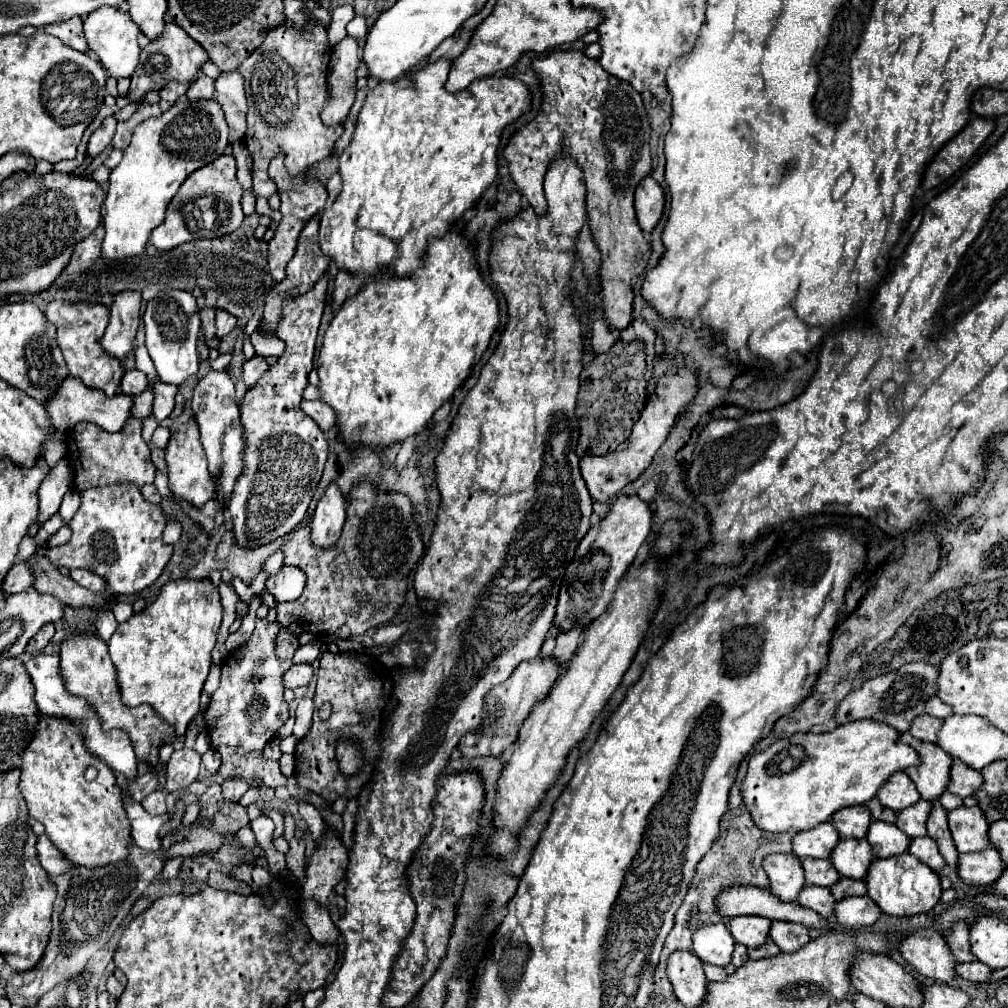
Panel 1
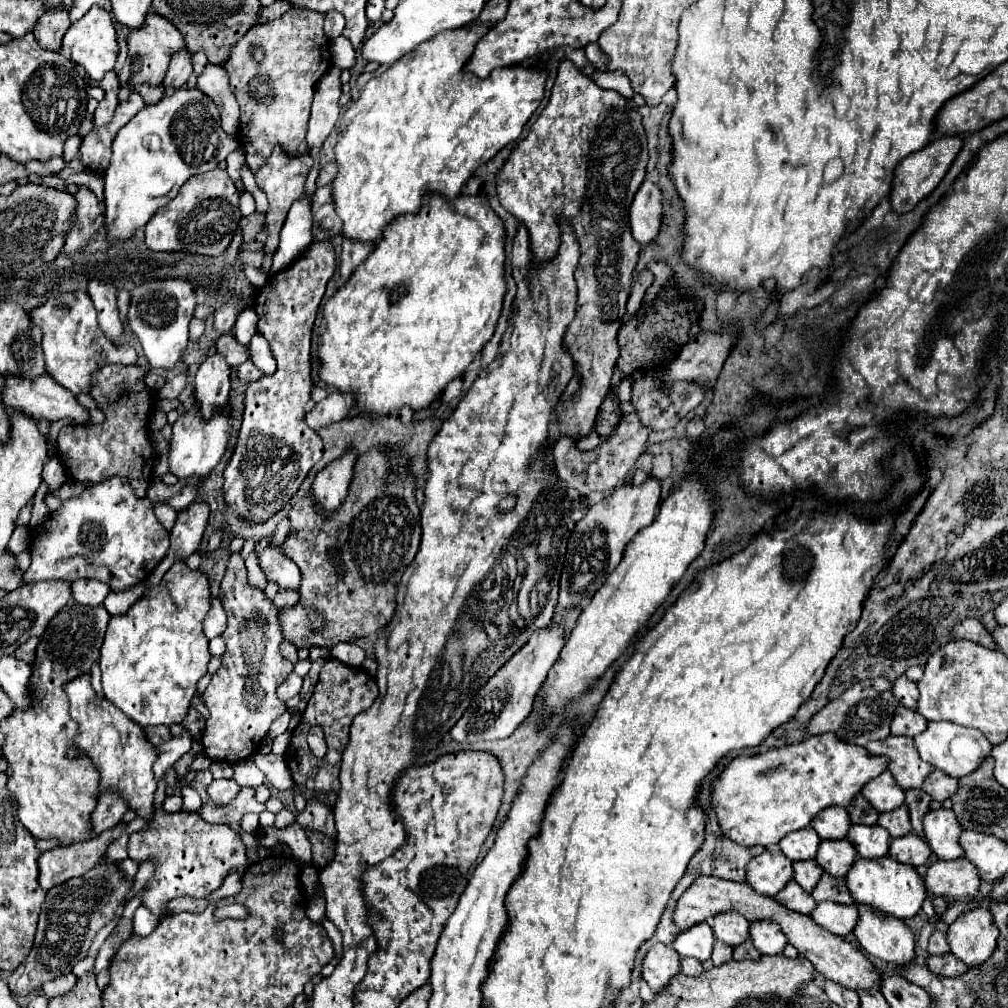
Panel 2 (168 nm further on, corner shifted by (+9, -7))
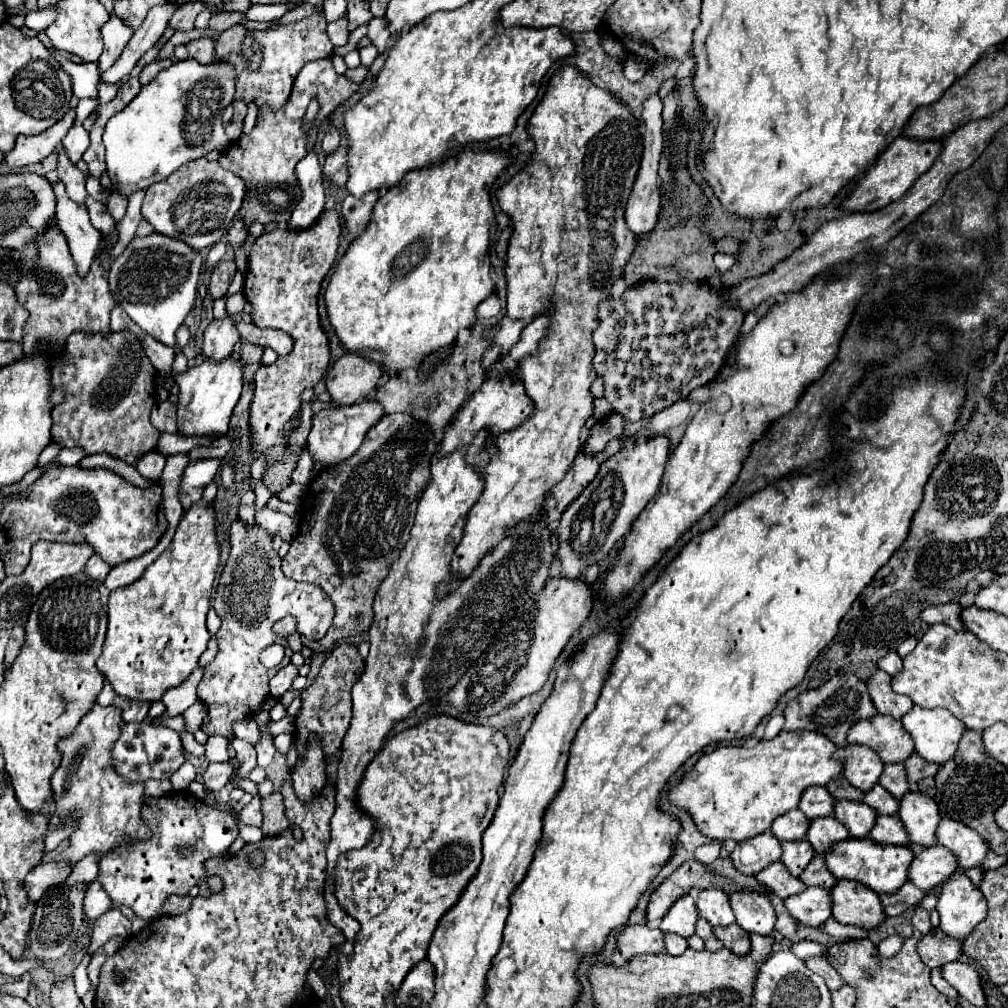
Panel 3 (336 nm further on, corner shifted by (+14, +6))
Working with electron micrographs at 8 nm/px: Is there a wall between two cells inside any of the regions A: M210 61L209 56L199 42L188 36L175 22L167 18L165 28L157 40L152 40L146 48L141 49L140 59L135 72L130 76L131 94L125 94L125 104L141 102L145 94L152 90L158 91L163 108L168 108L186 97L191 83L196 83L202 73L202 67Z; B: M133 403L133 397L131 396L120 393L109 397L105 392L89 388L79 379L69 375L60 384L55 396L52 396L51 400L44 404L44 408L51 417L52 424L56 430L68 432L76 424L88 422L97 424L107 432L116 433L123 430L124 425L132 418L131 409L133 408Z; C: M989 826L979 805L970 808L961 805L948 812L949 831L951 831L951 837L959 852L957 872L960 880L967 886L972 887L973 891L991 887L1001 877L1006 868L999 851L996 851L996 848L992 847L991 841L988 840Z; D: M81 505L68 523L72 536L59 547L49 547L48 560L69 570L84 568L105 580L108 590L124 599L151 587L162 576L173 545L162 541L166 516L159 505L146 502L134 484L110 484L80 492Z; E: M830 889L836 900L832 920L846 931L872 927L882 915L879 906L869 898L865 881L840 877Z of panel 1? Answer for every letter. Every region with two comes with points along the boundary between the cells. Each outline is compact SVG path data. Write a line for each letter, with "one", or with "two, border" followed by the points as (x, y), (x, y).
A: two, border (188, 85), (185, 82), (171, 80), (158, 91)
B: one
C: two, border (991, 847), (975, 852), (959, 853)
D: one
E: two, border (868, 895), (853, 895), (836, 901)

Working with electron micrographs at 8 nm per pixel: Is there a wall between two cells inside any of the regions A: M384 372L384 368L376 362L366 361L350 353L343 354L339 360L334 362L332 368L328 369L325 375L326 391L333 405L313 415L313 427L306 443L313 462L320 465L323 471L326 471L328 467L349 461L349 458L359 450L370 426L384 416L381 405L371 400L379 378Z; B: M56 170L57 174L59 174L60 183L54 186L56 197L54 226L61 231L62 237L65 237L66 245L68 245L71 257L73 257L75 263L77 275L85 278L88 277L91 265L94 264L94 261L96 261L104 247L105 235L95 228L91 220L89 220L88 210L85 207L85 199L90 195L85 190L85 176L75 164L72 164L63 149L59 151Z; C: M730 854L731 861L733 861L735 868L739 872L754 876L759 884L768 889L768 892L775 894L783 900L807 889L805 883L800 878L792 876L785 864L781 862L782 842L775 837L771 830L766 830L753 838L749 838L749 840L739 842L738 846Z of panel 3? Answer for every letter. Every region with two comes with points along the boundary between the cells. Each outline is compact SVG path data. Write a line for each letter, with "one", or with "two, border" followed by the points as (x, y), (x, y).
A: two, border (370, 400), (366, 399), (348, 405), (332, 405)
B: two, border (60, 183), (64, 185), (65, 192), (76, 203), (84, 205)
C: two, border (780, 861), (770, 863), (754, 877)

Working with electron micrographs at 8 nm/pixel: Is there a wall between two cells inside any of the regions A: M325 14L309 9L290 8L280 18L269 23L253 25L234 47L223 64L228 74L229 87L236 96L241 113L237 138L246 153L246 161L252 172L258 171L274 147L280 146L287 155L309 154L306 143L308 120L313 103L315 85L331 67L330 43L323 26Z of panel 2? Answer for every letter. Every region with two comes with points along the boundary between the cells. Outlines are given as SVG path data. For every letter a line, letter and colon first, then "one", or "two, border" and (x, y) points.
A: one

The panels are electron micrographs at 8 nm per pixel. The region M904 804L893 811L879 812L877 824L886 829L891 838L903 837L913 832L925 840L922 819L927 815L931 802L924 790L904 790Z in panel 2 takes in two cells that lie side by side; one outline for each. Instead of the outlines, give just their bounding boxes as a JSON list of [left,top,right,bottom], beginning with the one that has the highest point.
[[904,788,931,840],[877,804,913,838]]

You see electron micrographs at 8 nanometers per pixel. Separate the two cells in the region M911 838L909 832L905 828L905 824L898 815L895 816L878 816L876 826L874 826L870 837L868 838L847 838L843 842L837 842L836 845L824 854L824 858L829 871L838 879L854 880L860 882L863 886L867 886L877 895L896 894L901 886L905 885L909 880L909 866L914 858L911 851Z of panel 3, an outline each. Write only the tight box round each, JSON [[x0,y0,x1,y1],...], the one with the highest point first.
[[870,815,911,846],[824,838,914,895]]

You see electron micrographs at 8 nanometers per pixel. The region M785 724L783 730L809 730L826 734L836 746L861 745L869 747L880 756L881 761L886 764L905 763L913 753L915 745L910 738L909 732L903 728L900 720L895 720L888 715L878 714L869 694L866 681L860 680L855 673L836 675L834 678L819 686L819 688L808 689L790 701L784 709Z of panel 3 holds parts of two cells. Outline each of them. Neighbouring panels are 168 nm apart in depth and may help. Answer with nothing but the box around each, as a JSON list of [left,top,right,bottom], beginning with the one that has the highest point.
[[783,673,878,747],[846,714,915,765]]

